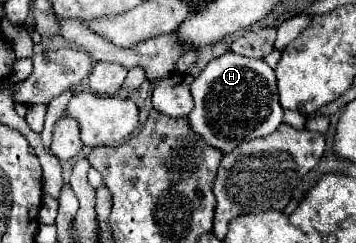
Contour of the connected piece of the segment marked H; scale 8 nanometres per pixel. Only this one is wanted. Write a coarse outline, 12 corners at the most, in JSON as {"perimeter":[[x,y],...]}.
{"perimeter":[[234,52],[190,88],[190,126],[230,152],[282,124],[274,70]]}

